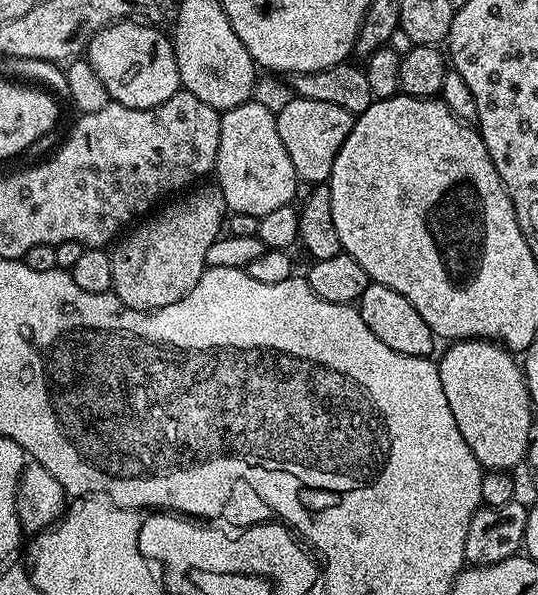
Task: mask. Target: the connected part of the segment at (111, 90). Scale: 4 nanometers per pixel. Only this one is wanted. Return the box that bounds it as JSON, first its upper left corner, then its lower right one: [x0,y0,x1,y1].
[87,20,182,108]

